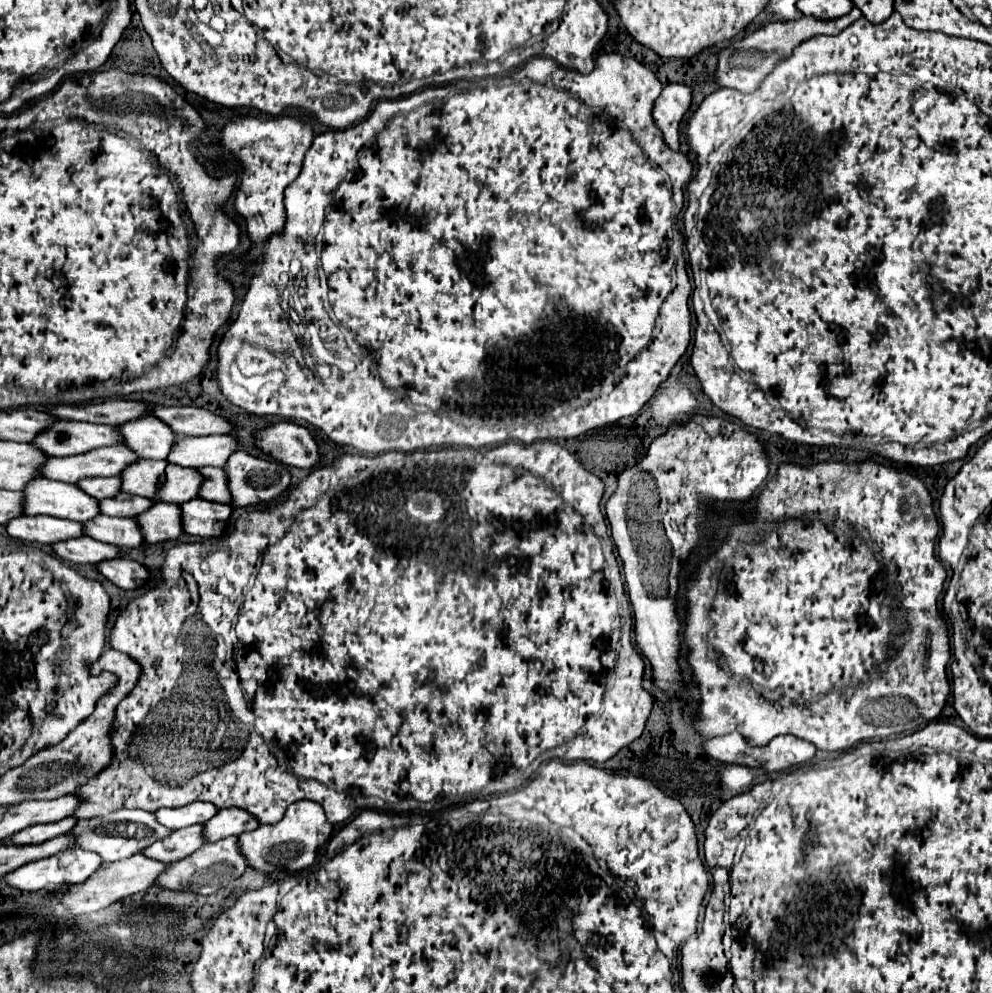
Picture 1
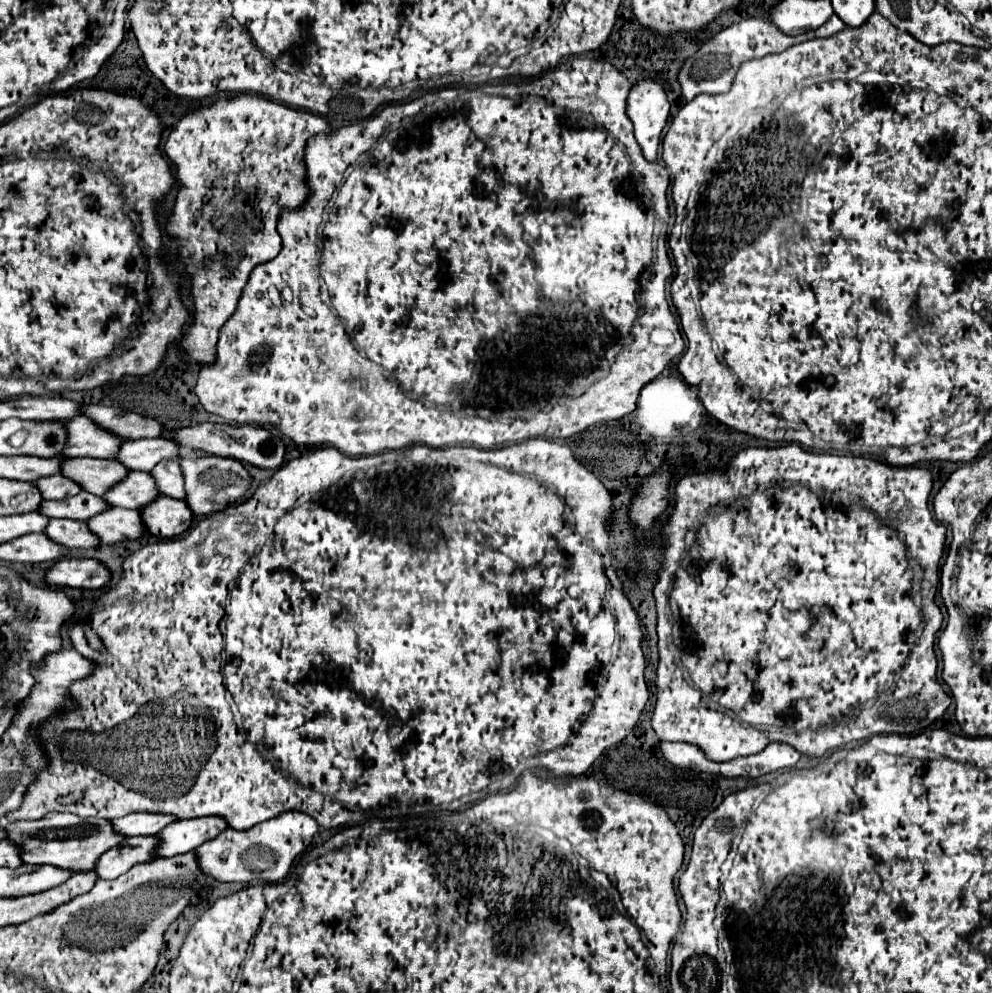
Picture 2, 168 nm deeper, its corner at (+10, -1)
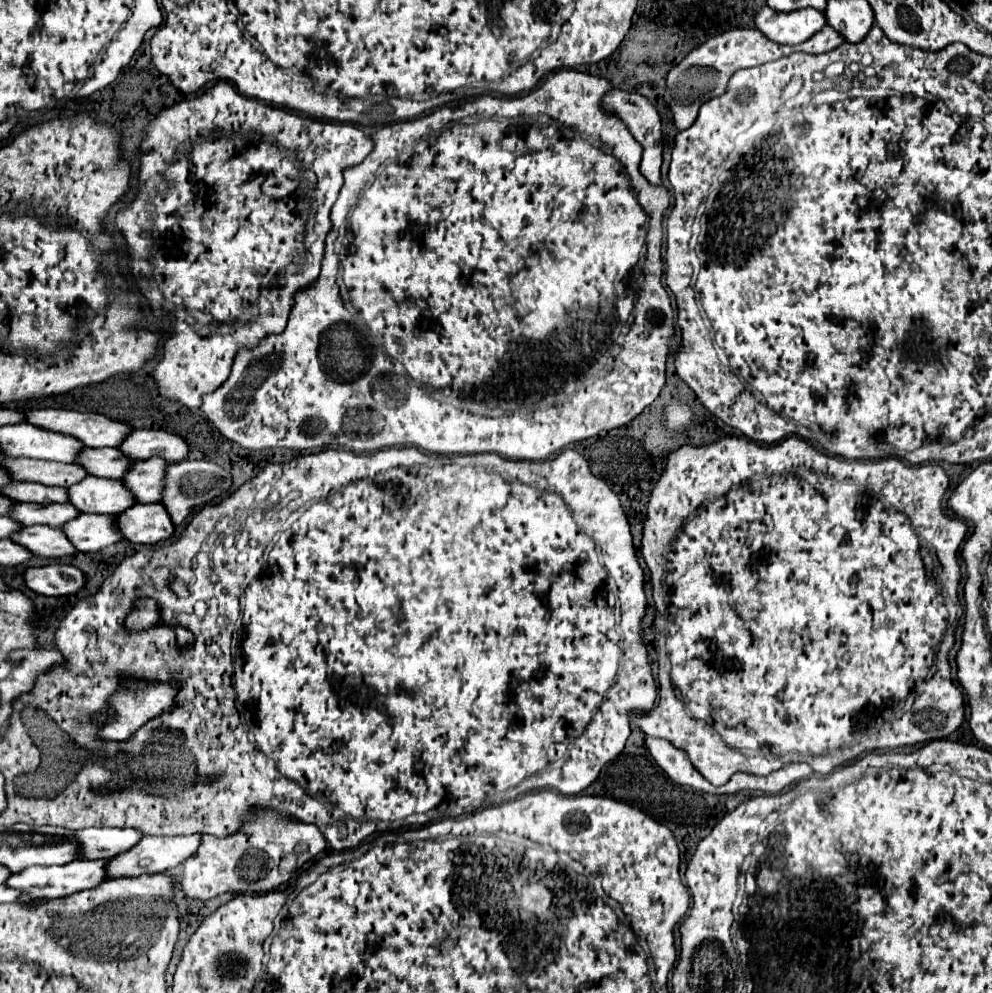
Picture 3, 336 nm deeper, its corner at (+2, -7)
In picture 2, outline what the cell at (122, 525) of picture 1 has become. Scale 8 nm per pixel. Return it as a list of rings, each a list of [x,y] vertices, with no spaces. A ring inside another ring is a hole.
[[[50,519],[48,527],[46,527],[46,535],[50,539],[54,539],[56,543],[76,549],[76,547],[98,547],[100,539],[96,537],[96,533],[88,531],[88,523],[86,521],[72,521],[72,519]]]

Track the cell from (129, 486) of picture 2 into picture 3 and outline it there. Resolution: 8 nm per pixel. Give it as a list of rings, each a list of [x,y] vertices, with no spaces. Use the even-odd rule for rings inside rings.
[[[84,477],[80,483],[74,483],[68,491],[68,503],[74,505],[80,513],[100,513],[100,515],[120,515],[128,507],[132,507],[136,501],[132,493],[118,483],[116,479],[98,479],[98,477]]]

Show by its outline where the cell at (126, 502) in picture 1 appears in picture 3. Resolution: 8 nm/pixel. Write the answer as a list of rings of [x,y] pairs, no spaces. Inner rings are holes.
[[[18,503],[16,511],[12,511],[10,519],[20,525],[48,525],[48,527],[62,527],[66,521],[76,519],[78,511],[68,505],[38,505],[38,503]]]

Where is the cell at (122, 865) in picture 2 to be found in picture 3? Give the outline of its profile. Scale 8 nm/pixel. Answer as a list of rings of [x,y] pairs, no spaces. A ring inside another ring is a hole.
[[[98,859],[98,861],[72,861],[68,865],[60,865],[60,867],[28,867],[20,873],[14,873],[6,879],[6,887],[12,887],[16,891],[20,891],[20,903],[28,903],[28,901],[38,901],[38,899],[58,899],[58,897],[66,897],[72,895],[76,891],[100,885],[106,879],[106,859]]]

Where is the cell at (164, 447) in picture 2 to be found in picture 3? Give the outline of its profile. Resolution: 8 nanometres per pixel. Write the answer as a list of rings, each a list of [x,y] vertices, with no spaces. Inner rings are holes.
[[[80,449],[76,463],[88,471],[88,475],[94,477],[104,477],[104,479],[120,479],[128,465],[130,459],[124,457],[118,449]]]

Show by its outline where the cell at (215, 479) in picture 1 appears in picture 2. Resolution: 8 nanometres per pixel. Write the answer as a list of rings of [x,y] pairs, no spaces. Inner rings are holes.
[[[162,461],[152,469],[152,477],[156,479],[156,485],[162,495],[174,497],[174,499],[184,499],[186,489],[184,489],[184,475],[178,465],[178,461]]]

